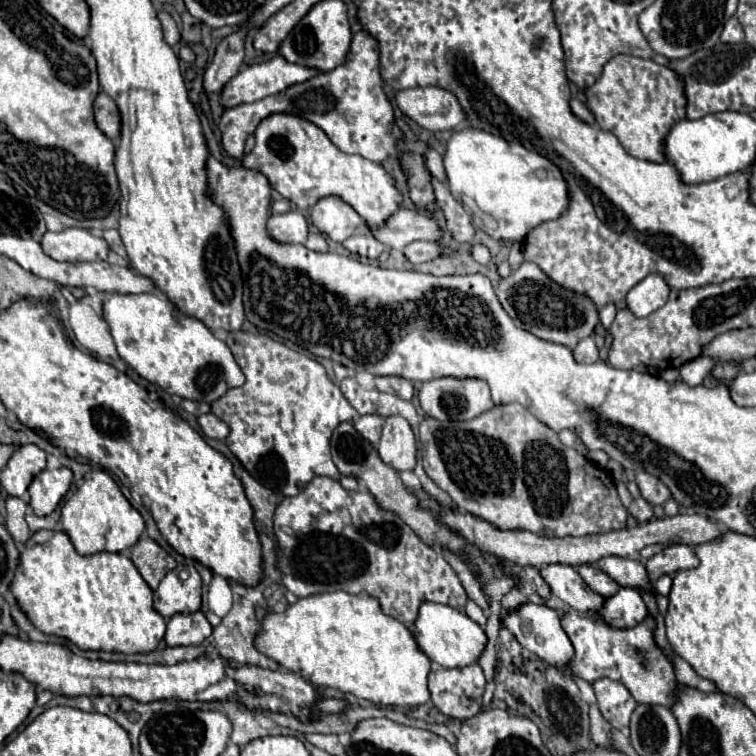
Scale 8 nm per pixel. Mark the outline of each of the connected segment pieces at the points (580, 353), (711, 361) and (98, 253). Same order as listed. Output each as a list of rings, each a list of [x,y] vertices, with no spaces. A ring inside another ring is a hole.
[[[585,337],[583,341],[579,341],[579,345],[573,349],[573,355],[579,363],[595,363],[599,359],[599,351],[595,347],[593,337]]]
[[[697,357],[693,361],[687,361],[683,367],[681,367],[681,379],[687,383],[687,385],[701,385],[705,375],[711,373],[711,369],[717,365],[719,359],[715,357]]]
[[[69,227],[61,233],[47,231],[41,241],[43,251],[55,253],[57,261],[99,261],[107,259],[109,253],[109,245],[103,237],[95,237],[79,227]]]

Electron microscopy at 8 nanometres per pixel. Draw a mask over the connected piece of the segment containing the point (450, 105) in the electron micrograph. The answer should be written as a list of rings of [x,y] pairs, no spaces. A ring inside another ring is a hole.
[[[413,87],[397,93],[399,109],[429,131],[455,129],[467,115],[451,91],[441,87]]]

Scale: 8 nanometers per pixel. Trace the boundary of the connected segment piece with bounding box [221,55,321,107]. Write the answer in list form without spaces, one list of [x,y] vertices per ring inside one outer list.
[[[273,55],[271,59],[263,61],[263,63],[255,63],[255,65],[249,65],[245,69],[241,69],[237,73],[237,77],[233,77],[225,87],[223,87],[223,93],[221,93],[221,105],[223,107],[235,107],[239,103],[253,103],[253,101],[259,101],[267,95],[275,95],[291,85],[297,85],[297,83],[305,83],[309,79],[313,79],[315,75],[319,75],[321,71],[319,69],[311,69],[311,67],[303,67],[299,63],[289,63],[285,61],[281,55]]]

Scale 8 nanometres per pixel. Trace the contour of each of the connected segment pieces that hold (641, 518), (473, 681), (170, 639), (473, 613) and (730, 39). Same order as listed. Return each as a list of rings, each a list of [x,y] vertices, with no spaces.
[[[643,497],[633,499],[633,503],[627,509],[639,523],[647,523],[649,519],[653,519],[653,505],[649,505]]]
[[[479,663],[457,669],[439,669],[429,673],[431,701],[443,715],[465,721],[481,711],[485,683]]]
[[[201,611],[191,613],[191,615],[173,615],[167,621],[167,633],[165,633],[165,643],[169,647],[179,647],[179,645],[201,645],[209,635],[213,627],[205,619]]]
[[[471,599],[465,603],[465,613],[467,613],[475,623],[479,623],[481,627],[483,627],[483,625],[485,625],[485,621],[487,621],[487,619],[485,619],[485,615],[483,615],[483,611],[481,611],[481,609],[471,601]]]
[[[731,17],[727,23],[725,23],[725,29],[721,33],[721,41],[723,43],[741,43],[743,41],[743,29],[737,21],[737,17]]]

